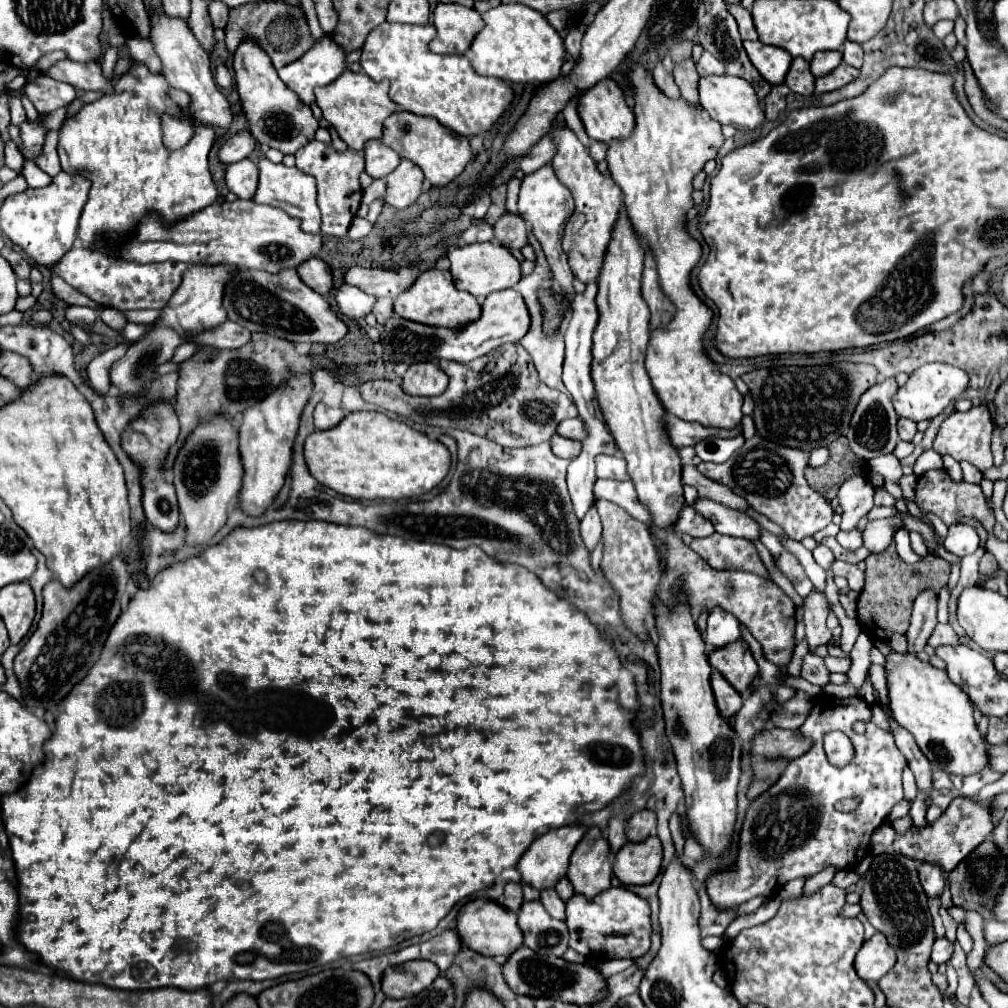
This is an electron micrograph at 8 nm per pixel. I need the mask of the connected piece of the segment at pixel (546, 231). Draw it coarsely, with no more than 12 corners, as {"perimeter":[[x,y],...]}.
{"perimeter":[[552,164],[524,176],[518,210],[566,302],[576,296],[560,234],[574,212]]}

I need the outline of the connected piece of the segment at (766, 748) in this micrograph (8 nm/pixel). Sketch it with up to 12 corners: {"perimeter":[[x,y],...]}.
{"perimeter":[[770,728],[752,754],[798,758],[814,742],[798,730]]}

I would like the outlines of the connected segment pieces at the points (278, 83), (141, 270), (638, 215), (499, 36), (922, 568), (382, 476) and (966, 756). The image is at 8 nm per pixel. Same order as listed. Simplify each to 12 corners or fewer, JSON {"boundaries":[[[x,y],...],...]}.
{"boundaries":[[[252,38],[234,80],[260,144],[294,154],[318,120]],[[78,244],[56,276],[100,306],[164,308],[184,262],[122,262]],[[632,72],[636,128],[608,168],[676,306],[646,368],[666,410],[732,428],[742,394],[702,352],[692,180],[720,124]],[[522,4],[482,14],[480,76],[536,86],[560,76],[564,42]],[[894,544],[866,558],[858,616],[874,640],[904,634],[942,564],[906,564]],[[384,412],[306,438],[310,474],[354,500],[434,490],[452,456]],[[886,656],[894,718],[950,776],[990,766],[974,706],[944,670]]]}

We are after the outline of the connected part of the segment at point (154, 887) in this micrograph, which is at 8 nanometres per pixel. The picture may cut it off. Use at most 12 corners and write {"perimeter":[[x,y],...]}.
{"perimeter":[[282,520],[2,800],[20,942],[200,990],[434,930],[644,776],[596,624]]}

